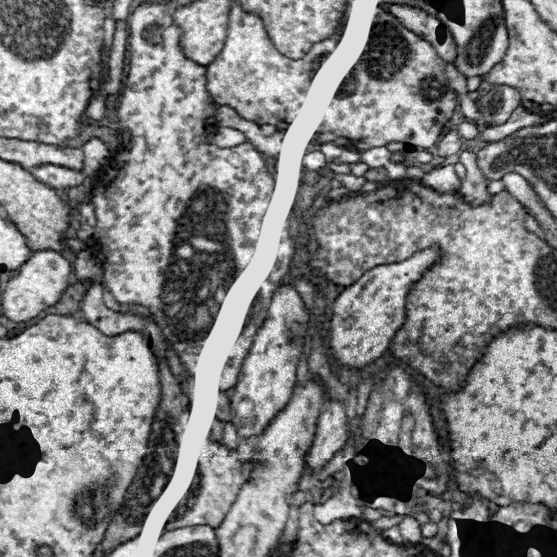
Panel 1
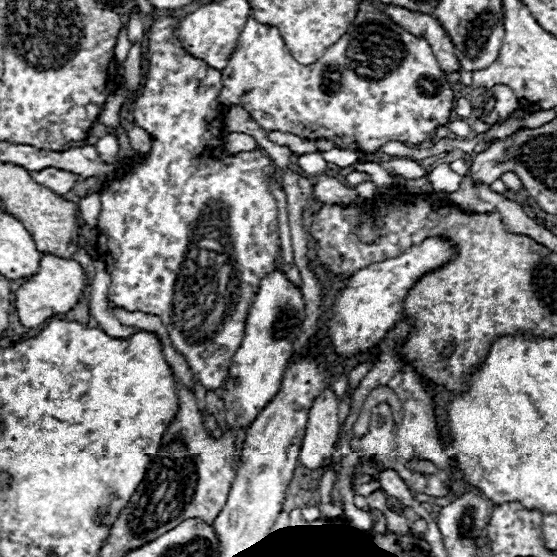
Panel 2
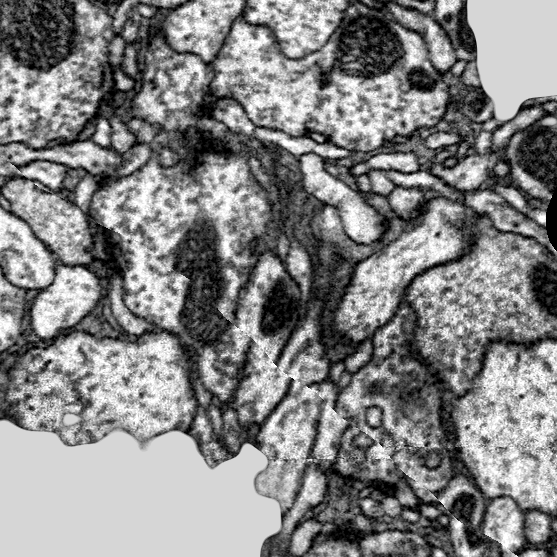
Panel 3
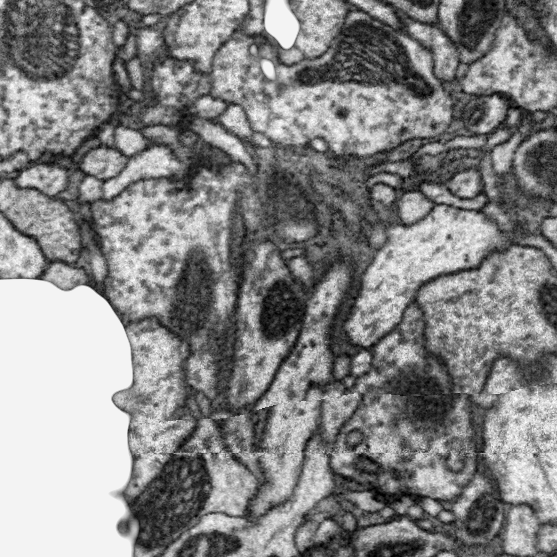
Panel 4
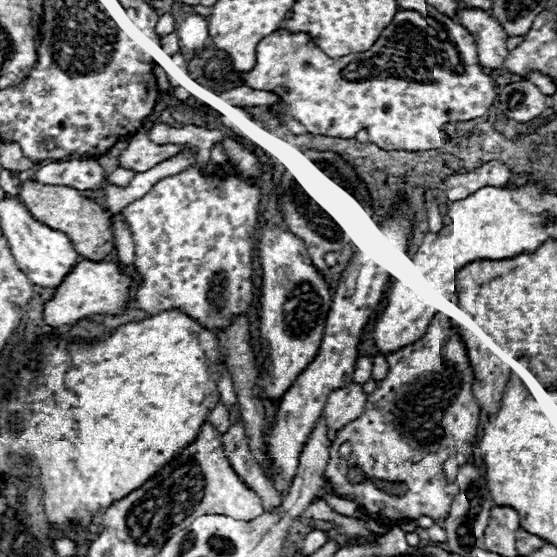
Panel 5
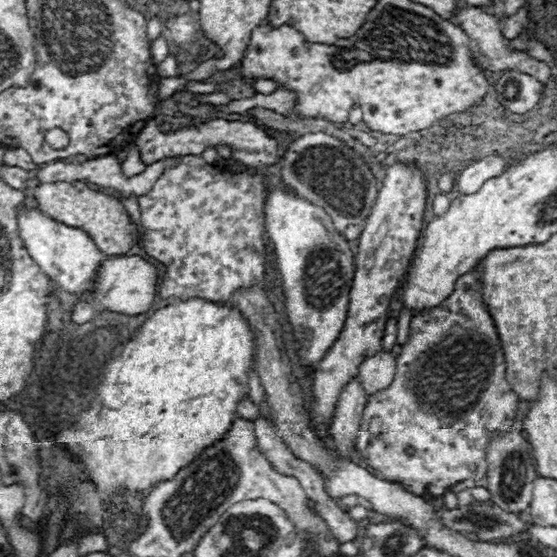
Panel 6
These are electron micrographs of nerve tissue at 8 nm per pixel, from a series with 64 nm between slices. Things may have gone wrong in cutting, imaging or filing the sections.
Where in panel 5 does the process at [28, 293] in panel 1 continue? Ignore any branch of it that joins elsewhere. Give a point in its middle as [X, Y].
[92, 288]

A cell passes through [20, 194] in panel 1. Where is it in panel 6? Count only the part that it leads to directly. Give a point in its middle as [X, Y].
[108, 224]

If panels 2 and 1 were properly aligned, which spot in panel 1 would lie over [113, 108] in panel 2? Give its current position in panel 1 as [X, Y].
[104, 104]

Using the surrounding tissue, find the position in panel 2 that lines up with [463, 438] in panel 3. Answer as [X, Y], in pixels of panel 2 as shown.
[472, 444]

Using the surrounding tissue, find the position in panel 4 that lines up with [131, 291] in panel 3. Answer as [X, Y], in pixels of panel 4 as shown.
[113, 285]

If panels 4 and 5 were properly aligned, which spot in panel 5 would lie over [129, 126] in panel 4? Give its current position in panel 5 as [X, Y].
[162, 120]

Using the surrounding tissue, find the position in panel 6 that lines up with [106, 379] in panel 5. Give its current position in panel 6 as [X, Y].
[129, 374]

